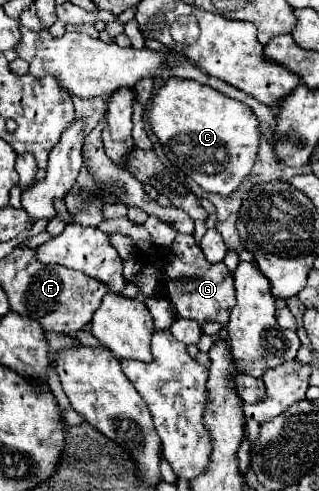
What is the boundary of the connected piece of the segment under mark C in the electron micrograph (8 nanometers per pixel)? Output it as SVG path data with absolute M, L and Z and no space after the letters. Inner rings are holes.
M168 78L152 96L150 100L150 114L148 122L152 126L152 132L160 140L164 154L168 160L184 170L192 180L196 180L206 192L216 192L216 194L232 194L238 184L250 174L254 166L254 156L260 146L258 138L258 118L254 112L244 106L238 100L226 98L222 92L200 84L196 80L184 80L184 78Z

